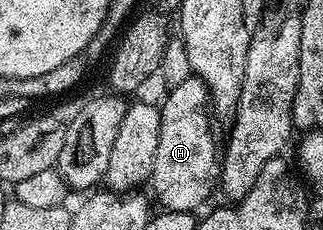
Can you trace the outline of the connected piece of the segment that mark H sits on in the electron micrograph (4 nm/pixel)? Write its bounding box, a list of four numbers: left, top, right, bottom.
[150,76,218,212]

